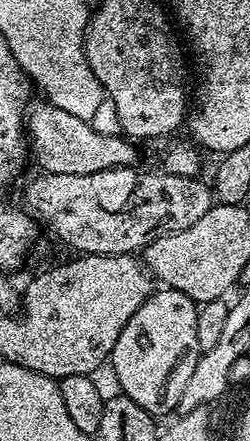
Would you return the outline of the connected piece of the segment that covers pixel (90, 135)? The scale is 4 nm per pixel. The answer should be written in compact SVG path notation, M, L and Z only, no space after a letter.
M35 104L24 121L29 152L33 160L34 157L38 160L37 168L41 172L56 175L88 175L105 169L121 169L139 164L138 149L134 146L137 144L131 138L117 132L101 133L100 130L93 129L95 126L89 121L76 119L76 115L68 115L68 111L60 111L60 107L55 105L42 104Z

